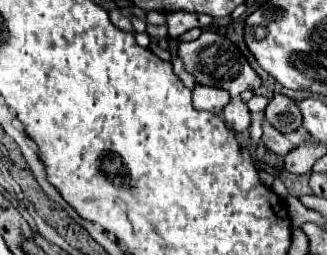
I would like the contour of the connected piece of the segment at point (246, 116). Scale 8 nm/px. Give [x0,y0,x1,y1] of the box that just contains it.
[223,99,251,131]

